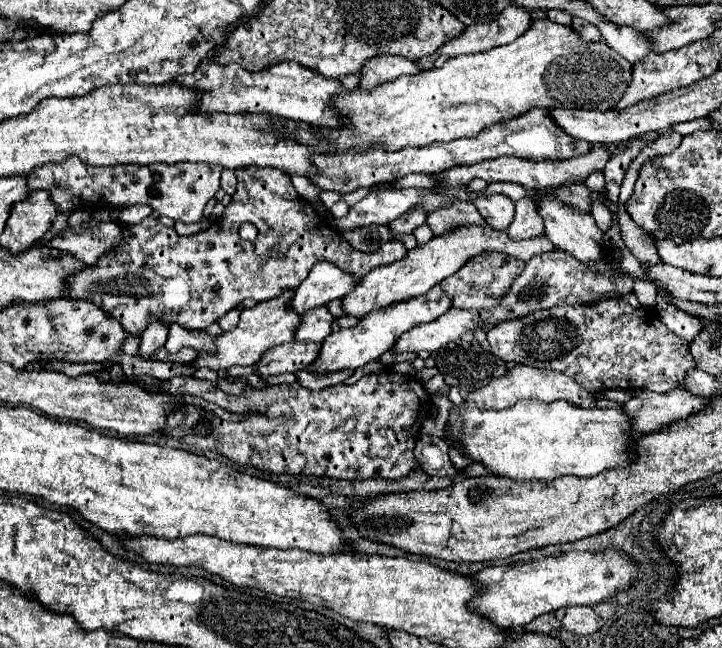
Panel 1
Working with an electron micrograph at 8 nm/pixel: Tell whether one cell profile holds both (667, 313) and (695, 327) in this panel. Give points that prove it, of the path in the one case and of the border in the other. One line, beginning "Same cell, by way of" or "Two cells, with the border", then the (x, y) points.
Same cell, by way of (674, 323), (686, 321)

